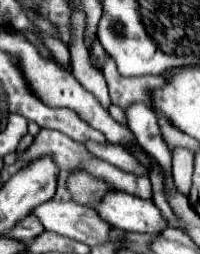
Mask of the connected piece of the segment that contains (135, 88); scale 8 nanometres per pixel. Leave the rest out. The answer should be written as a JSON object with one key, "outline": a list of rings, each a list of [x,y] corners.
{"outline":[[[110,58],[106,60],[106,66],[104,66],[104,78],[108,82],[112,104],[120,106],[122,110],[126,110],[130,104],[136,104],[136,102],[142,102],[150,110],[154,110],[154,106],[152,106],[152,90],[162,88],[164,84],[168,84],[168,80],[164,76],[122,78],[118,74],[118,70],[116,70],[116,64]]]}

